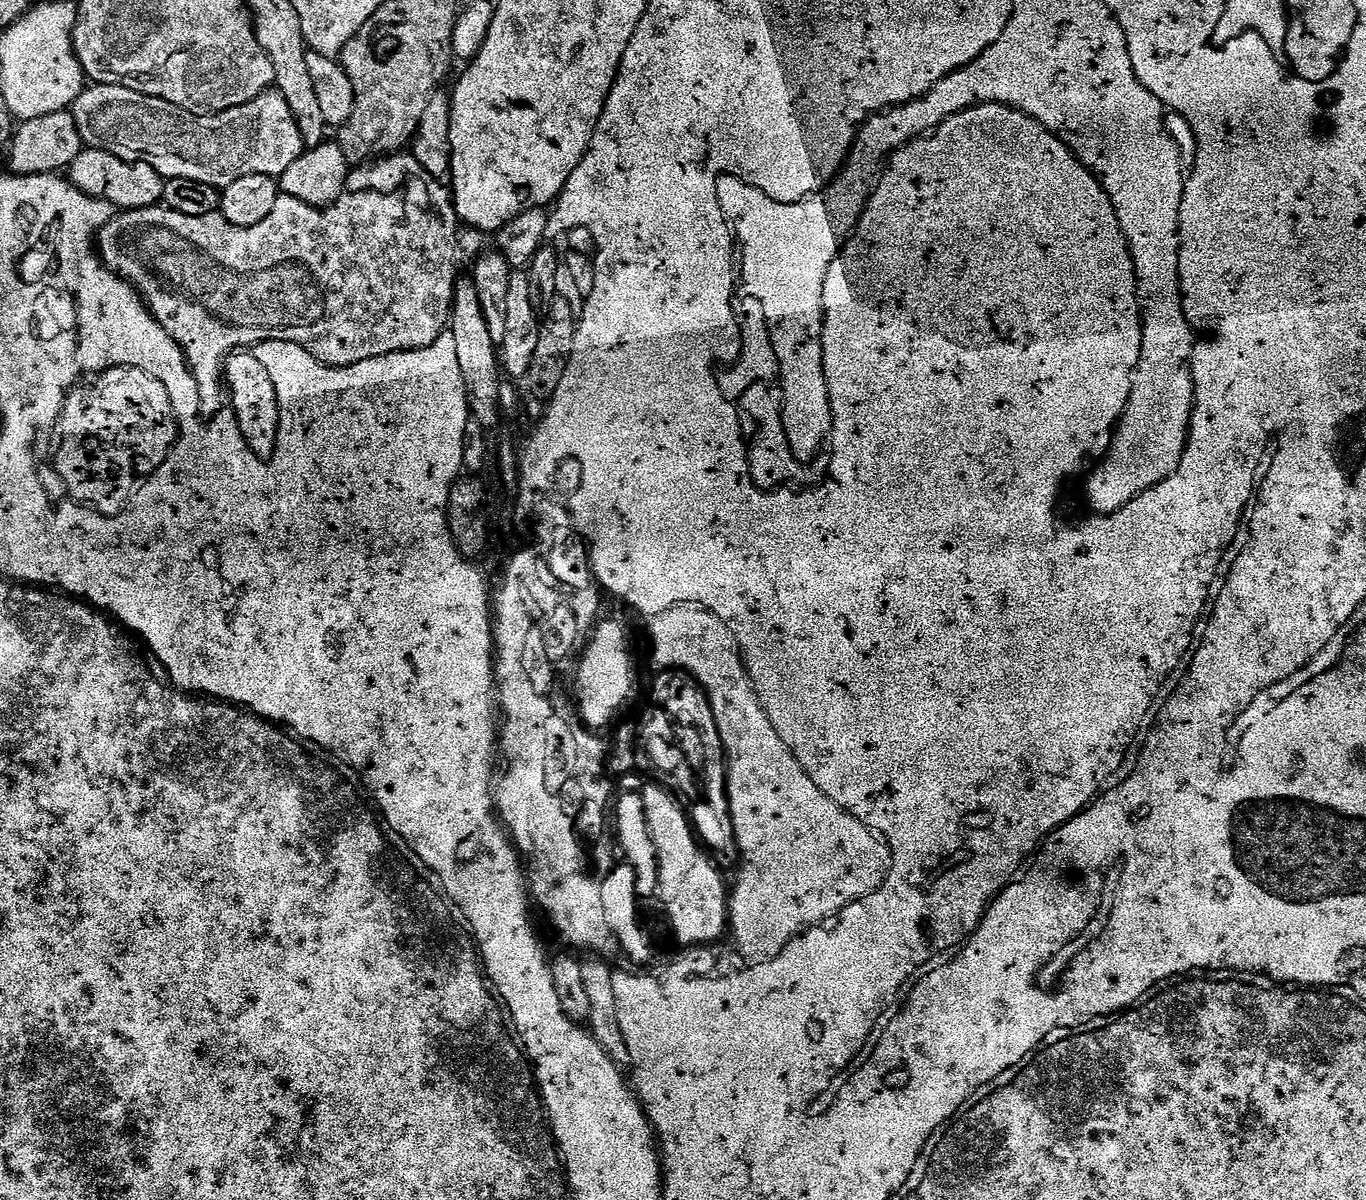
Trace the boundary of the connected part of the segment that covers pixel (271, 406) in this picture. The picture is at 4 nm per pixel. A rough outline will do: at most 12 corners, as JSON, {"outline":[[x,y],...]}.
{"outline":[[255,346],[222,362],[220,410],[250,452],[272,456],[283,411]]}

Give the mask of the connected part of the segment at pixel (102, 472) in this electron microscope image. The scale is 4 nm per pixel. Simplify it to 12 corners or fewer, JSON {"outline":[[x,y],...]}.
{"outline":[[141,368],[73,388],[56,472],[124,511],[178,439],[170,394]]}

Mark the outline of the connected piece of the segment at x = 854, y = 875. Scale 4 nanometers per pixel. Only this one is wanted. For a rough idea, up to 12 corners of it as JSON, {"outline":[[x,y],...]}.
{"outline":[[656,620],[708,698],[740,877],[730,923],[773,960],[888,877],[888,847],[788,760],[733,632]]}

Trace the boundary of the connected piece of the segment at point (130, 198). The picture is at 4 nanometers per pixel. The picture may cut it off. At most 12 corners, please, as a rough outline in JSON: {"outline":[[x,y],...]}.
{"outline":[[84,148],[67,179],[116,210],[155,208],[154,166]]}

